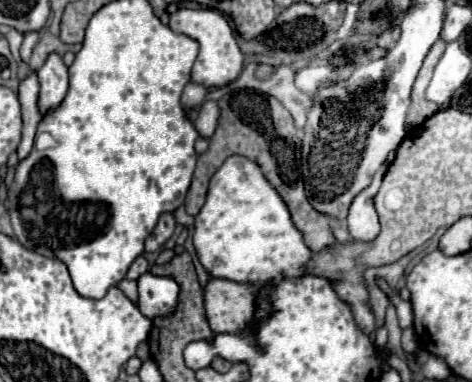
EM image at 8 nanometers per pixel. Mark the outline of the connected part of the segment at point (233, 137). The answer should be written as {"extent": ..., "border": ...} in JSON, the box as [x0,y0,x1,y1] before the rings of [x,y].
{"extent":[185,90,335,252],"border":[[[241,90],[235,94],[227,94],[219,100],[219,124],[215,134],[209,140],[209,156],[207,152],[197,158],[197,168],[195,176],[189,188],[189,194],[185,198],[185,208],[191,216],[197,216],[199,210],[205,204],[207,188],[211,176],[221,168],[221,164],[231,156],[231,154],[241,154],[255,162],[263,176],[269,180],[269,184],[277,190],[277,194],[283,198],[291,212],[291,220],[297,230],[301,230],[303,240],[311,252],[319,252],[325,246],[331,246],[335,242],[331,234],[331,218],[315,212],[311,204],[307,202],[303,180],[299,174],[299,160],[301,160],[301,140],[303,134],[301,130],[293,124],[291,114],[287,108],[275,100],[269,94],[257,92],[257,90]]]}

